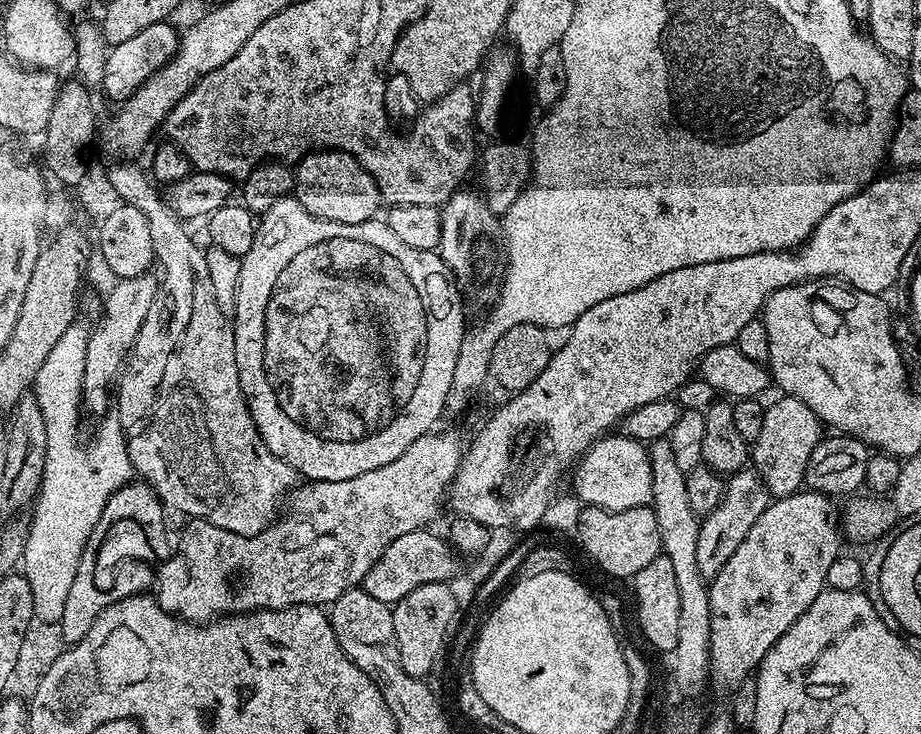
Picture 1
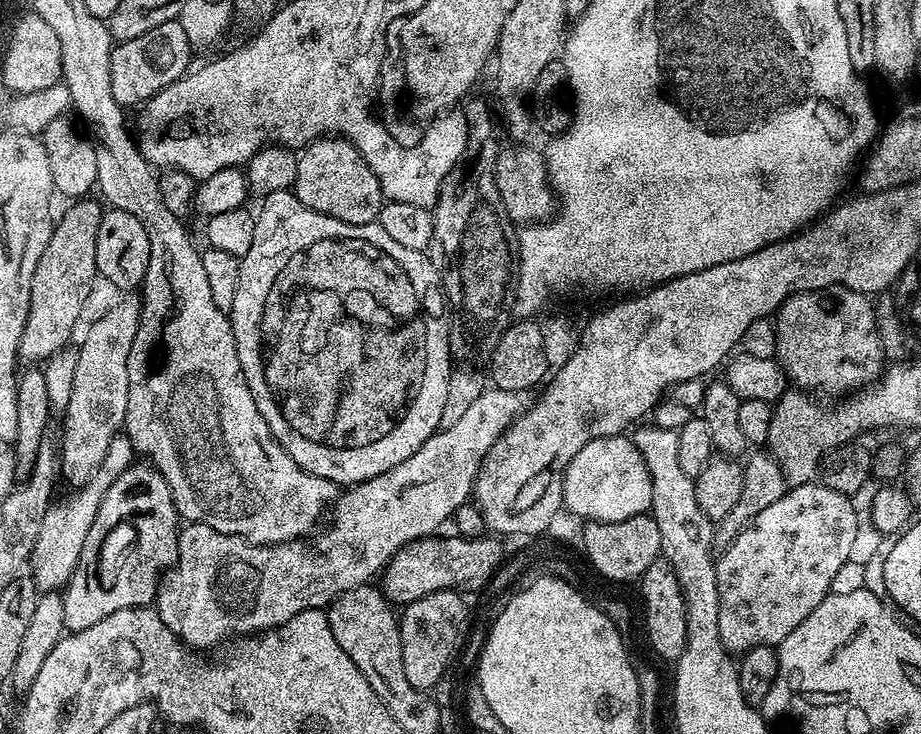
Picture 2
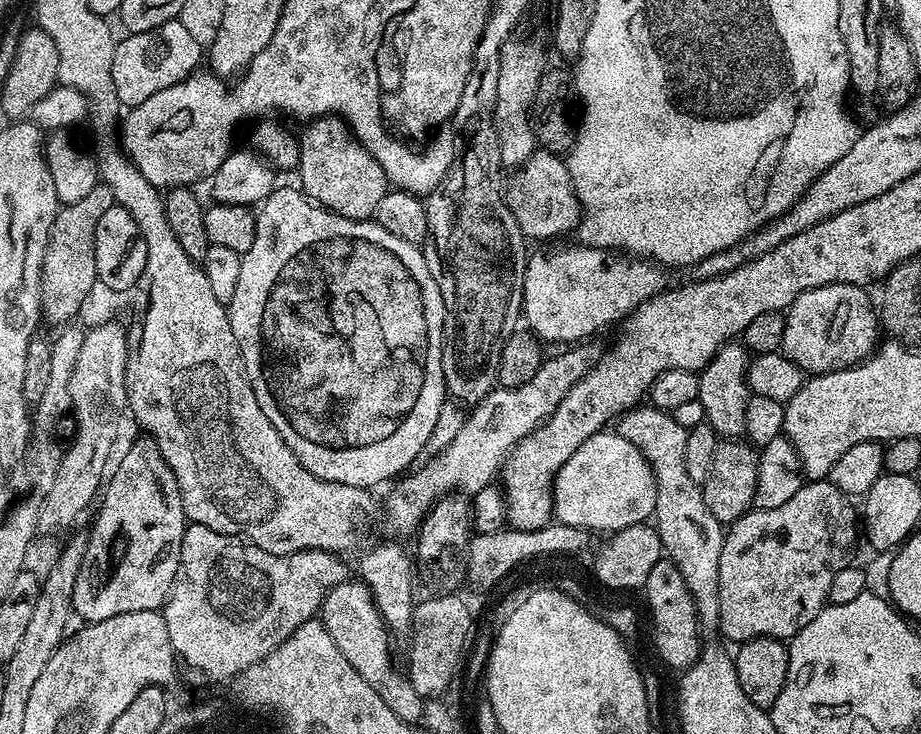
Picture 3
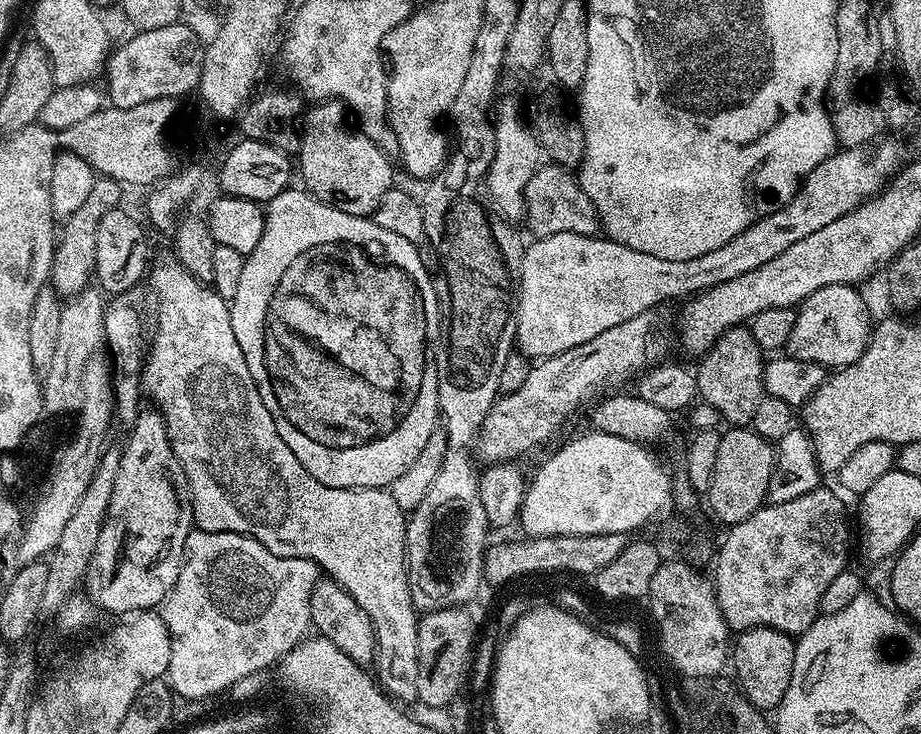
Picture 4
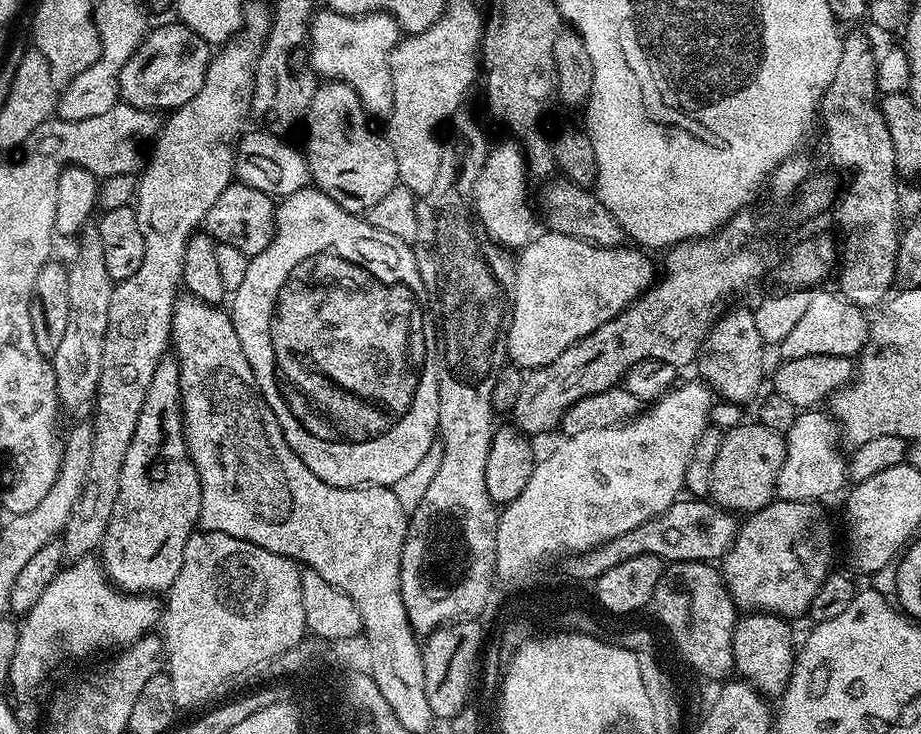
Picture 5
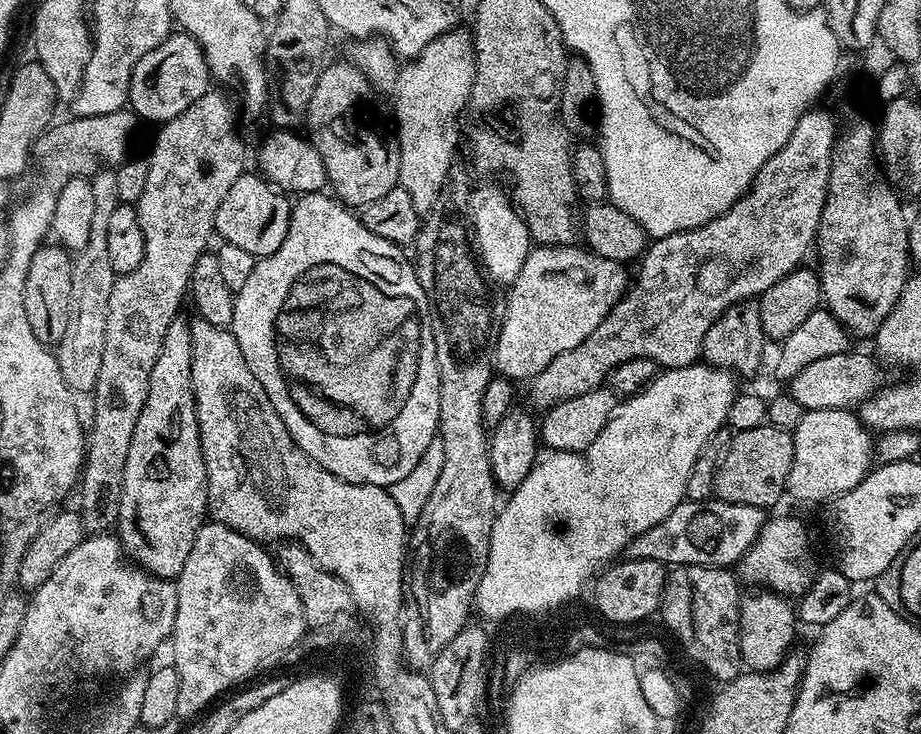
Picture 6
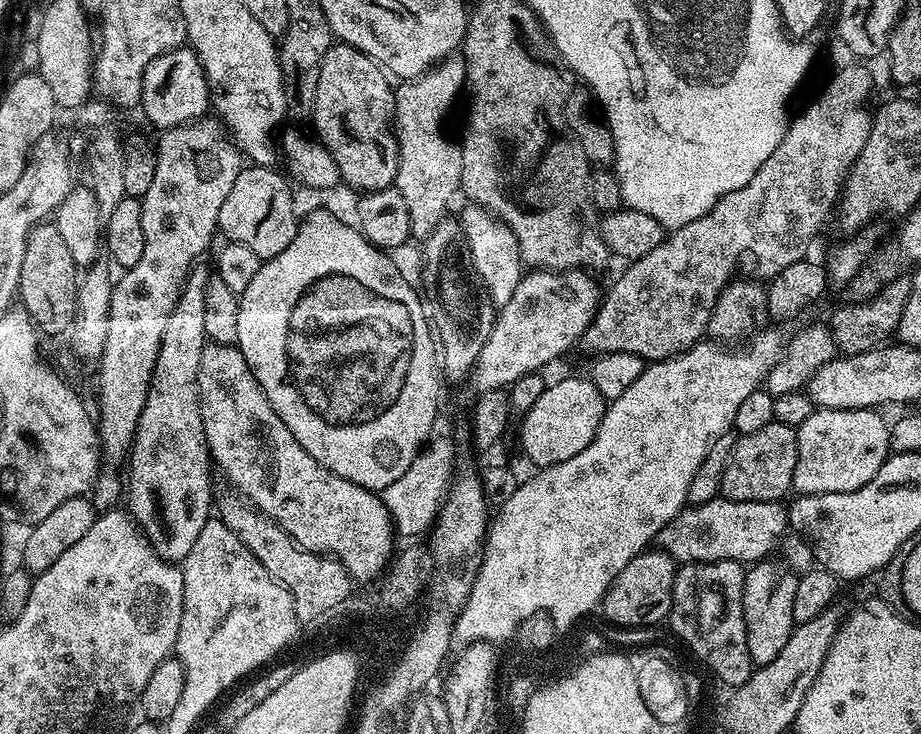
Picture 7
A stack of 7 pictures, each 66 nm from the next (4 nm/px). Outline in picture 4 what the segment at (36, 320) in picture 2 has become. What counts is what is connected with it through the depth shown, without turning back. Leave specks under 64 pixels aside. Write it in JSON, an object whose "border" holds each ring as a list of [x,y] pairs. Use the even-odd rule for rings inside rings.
{"border":[[[97,175],[89,196],[74,210],[74,214],[63,217],[64,229],[59,229],[58,243],[52,254],[51,287],[55,288],[61,297],[71,298],[83,292],[86,285],[93,279],[96,263],[94,262],[94,241],[98,235],[98,222],[102,222],[110,210],[121,207],[125,185],[109,176]]]}

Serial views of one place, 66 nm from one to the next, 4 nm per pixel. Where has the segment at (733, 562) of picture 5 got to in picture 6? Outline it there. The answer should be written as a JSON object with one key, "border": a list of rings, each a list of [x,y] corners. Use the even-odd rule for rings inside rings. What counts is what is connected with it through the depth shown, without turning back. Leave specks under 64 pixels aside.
{"border":[[[796,516],[765,519],[758,538],[752,543],[750,550],[746,550],[738,565],[739,575],[752,583],[749,585],[779,592],[789,598],[799,598],[810,586],[810,582],[814,582],[817,571],[818,565],[812,557],[812,540],[808,537],[808,528]]]}

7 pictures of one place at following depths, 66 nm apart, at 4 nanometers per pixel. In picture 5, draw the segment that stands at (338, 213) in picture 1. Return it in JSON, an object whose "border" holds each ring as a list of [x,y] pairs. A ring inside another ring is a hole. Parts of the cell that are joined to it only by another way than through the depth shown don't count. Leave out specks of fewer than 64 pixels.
{"border":[[[330,80],[317,87],[314,98],[308,107],[308,115],[302,121],[303,131],[308,131],[308,137],[302,143],[303,151],[308,158],[310,180],[321,192],[325,192],[342,210],[367,214],[370,206],[374,206],[385,194],[390,194],[398,183],[398,162],[394,158],[392,144],[383,131],[375,132],[360,95],[343,80]]]}

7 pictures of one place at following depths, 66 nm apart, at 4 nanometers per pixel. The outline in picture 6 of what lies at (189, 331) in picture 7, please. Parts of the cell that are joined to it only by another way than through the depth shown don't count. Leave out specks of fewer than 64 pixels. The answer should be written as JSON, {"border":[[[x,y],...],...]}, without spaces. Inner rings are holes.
{"border":[[[177,314],[174,322],[170,322],[170,330],[166,330],[166,338],[162,338],[162,350],[158,350],[158,359],[154,361],[154,370],[150,370],[150,386],[146,390],[146,402],[142,406],[142,414],[138,414],[138,426],[134,426],[134,438],[130,438],[130,454],[126,458],[124,471],[124,493],[120,499],[120,517],[115,522],[120,537],[120,545],[125,553],[145,572],[152,576],[161,576],[163,580],[175,581],[180,575],[182,566],[186,566],[186,557],[190,554],[190,546],[194,546],[194,538],[198,530],[206,523],[208,510],[208,479],[206,478],[206,462],[202,458],[200,431],[196,417],[196,399],[192,389],[192,325],[184,316]]]}

